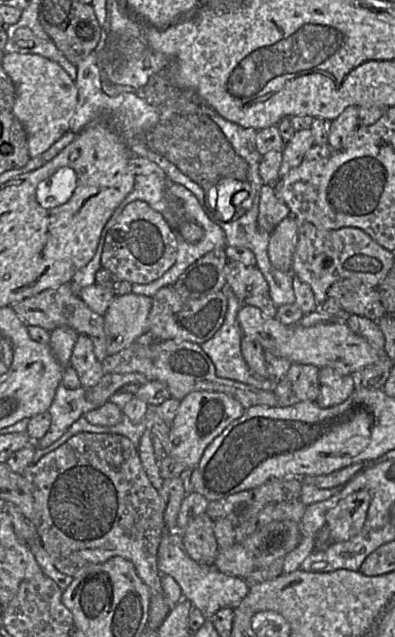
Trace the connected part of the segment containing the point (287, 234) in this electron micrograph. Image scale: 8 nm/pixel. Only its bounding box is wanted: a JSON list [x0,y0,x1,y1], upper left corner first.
[268,218,298,270]

